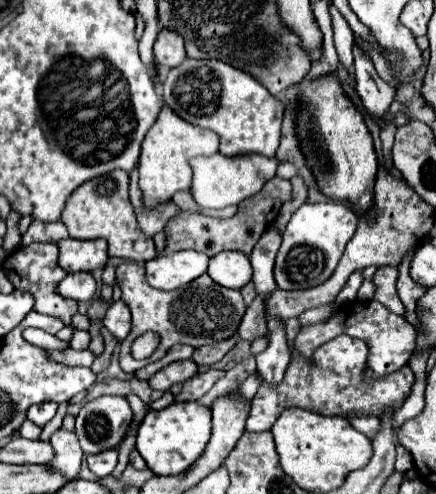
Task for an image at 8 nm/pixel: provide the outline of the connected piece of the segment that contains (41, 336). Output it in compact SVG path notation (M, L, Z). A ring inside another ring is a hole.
M28 330L24 332L24 338L28 340L28 342L32 342L34 346L38 346L38 348L68 348L68 342L62 342L62 340L58 340L56 336L52 336L52 334L48 334L48 332L44 332L44 330L34 330L32 332L32 340L30 340L30 334L28 334Z

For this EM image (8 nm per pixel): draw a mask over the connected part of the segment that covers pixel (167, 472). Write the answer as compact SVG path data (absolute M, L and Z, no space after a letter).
M174 402L164 410L150 410L140 424L138 430L138 442L136 448L140 456L146 460L148 468L158 476L172 476L186 472L204 452L210 430L212 430L212 412L208 406L202 406L198 402Z

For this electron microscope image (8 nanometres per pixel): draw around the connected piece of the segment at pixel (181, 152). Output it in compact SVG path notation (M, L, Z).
M164 106L152 124L152 128L146 132L146 138L142 142L140 152L140 190L144 192L144 206L154 208L162 202L168 202L176 192L188 190L192 184L192 168L190 158L194 156L210 156L218 152L218 136L212 130L196 128L176 116L168 106Z

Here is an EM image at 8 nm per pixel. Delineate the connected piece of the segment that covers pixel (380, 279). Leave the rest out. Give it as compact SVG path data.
M397 266L380 267L373 276L373 282L376 286L376 292L374 293L373 299L384 304L384 306L392 312L400 316L405 316L405 307L396 291L397 278Z

